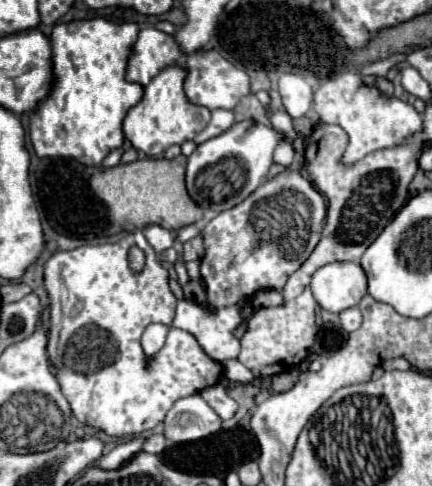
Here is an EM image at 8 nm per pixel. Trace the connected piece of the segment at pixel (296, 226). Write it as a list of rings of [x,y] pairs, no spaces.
[[[281,172],[273,180],[261,184],[251,196],[231,210],[221,212],[213,218],[203,230],[205,254],[201,258],[201,276],[205,280],[207,302],[177,302],[177,314],[171,326],[191,332],[201,348],[217,362],[235,360],[239,356],[239,340],[233,338],[233,332],[241,324],[241,302],[251,298],[259,290],[281,290],[287,278],[309,258],[317,242],[321,240],[321,230],[325,222],[325,200],[315,190],[315,186],[301,178],[299,172]]]

